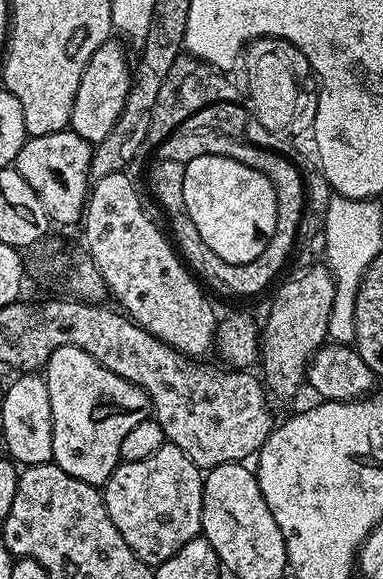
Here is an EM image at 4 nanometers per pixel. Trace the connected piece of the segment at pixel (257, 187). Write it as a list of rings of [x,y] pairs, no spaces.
[[[199,155],[199,159],[189,160],[184,168],[184,202],[188,215],[195,223],[195,230],[199,231],[204,243],[228,264],[251,264],[259,259],[269,240],[277,236],[277,200],[273,184],[265,178],[264,173],[223,155]]]

